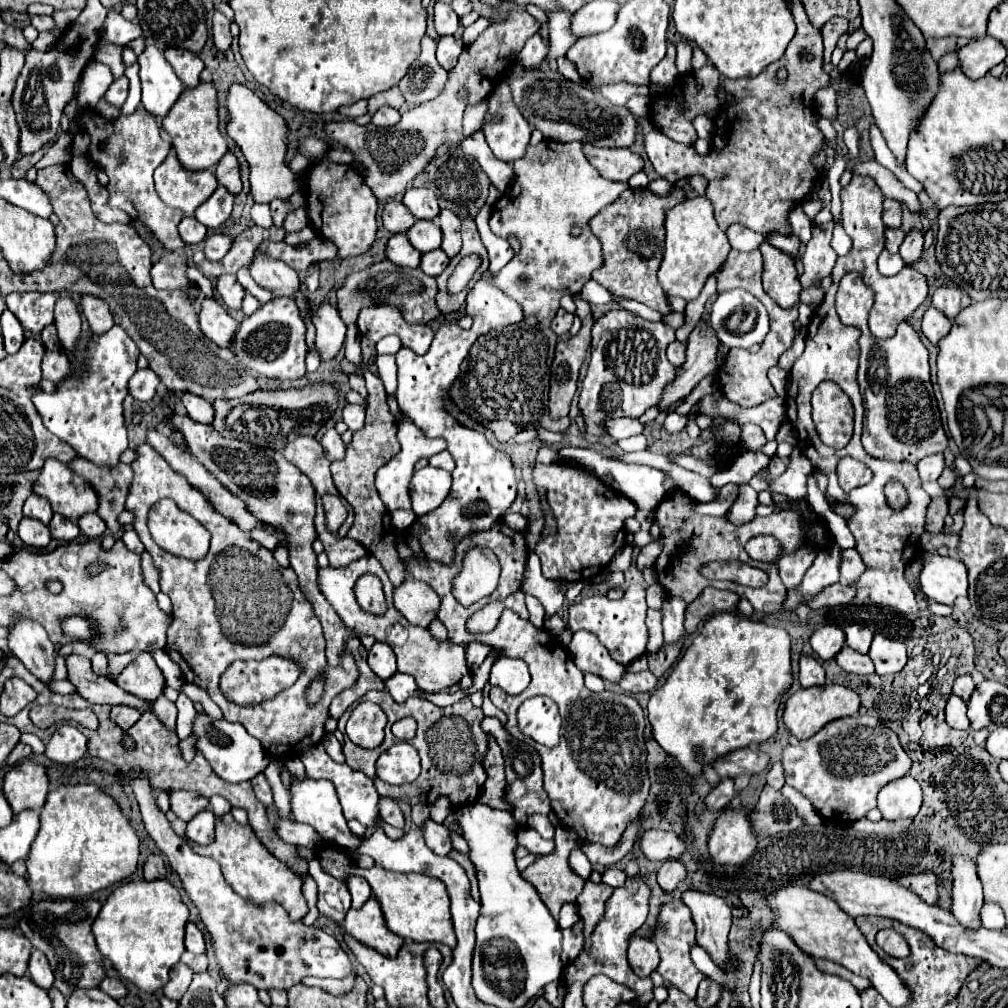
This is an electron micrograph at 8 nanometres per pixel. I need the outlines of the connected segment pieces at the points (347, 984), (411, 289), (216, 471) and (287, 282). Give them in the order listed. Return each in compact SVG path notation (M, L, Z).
M351 972L349 976L345 976L345 978L341 978L341 980L327 980L327 978L305 978L303 980L303 984L307 984L307 986L319 986L319 988L323 988L323 990L327 990L329 994L347 994L347 992L351 992L351 988L355 986L355 972Z
M383 258L381 262L371 264L371 268L365 268L347 276L345 284L337 290L337 298L339 298L337 308L347 326L355 324L359 312L363 308L369 308L371 304L397 306L409 324L427 324L441 316L441 312L435 306L435 294L437 294L437 284L433 276L423 274L421 268L395 266L389 258Z
M175 414L171 418L173 426L177 430L183 432L183 436L187 438L189 444L189 452L195 454L195 458L235 496L239 496L247 510L261 522L265 522L267 526L283 532L285 540L287 540L287 550L289 550L289 560L291 560L291 568L295 570L299 584L301 584L301 592L305 594L305 598L311 602L315 616L319 618L321 626L323 626L323 636L327 640L327 662L331 666L337 666L341 662L341 652L351 652L355 658L355 664L359 668L359 680L351 686L345 688L333 702L331 702L331 718L339 718L353 702L357 702L365 692L369 690L383 690L385 684L381 682L381 678L375 678L375 674L371 672L371 668L367 666L367 650L365 646L359 642L357 634L351 632L343 620L339 618L339 614L333 610L333 606L327 602L327 598L323 596L323 592L317 586L317 554L313 550L313 542L317 538L315 532L315 488L311 486L311 480L291 462L285 460L283 454L279 450L271 450L271 456L267 452L267 448L249 444L249 442L241 442L241 440L229 440L223 438L217 430L213 430L211 424L199 424L187 416L179 416Z
M259 252L255 256L249 274L259 286L271 290L275 296L293 296L301 286L299 276L293 268L265 252Z

